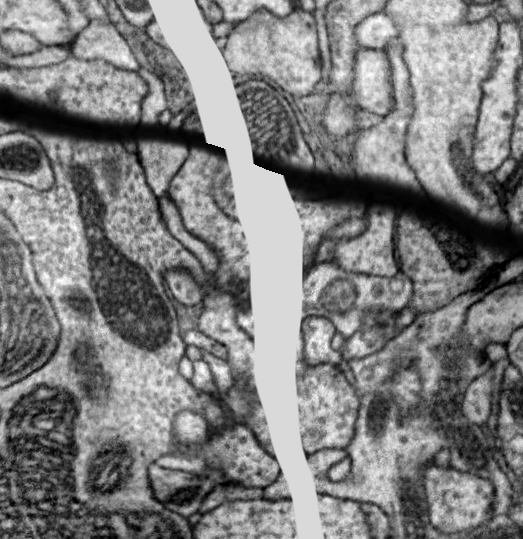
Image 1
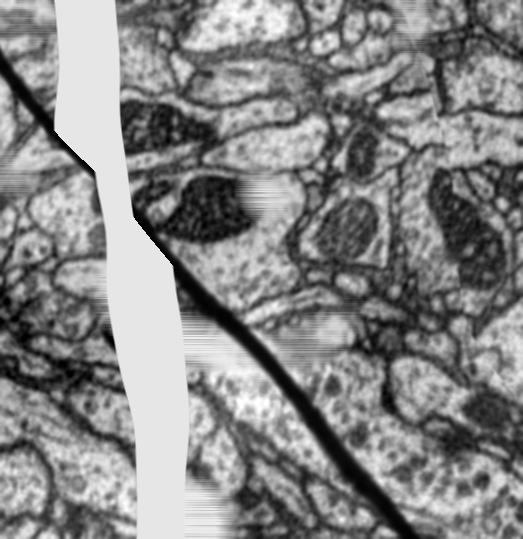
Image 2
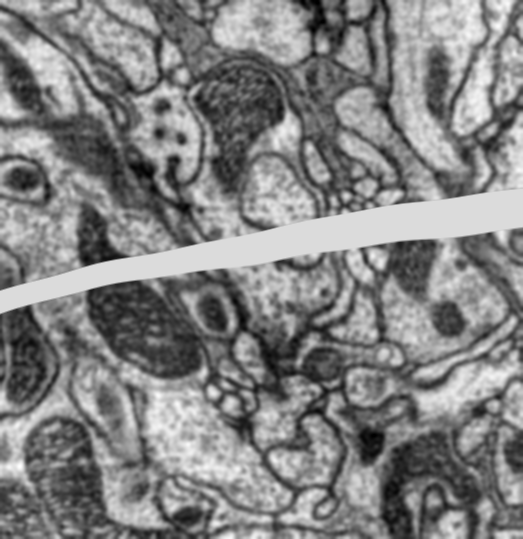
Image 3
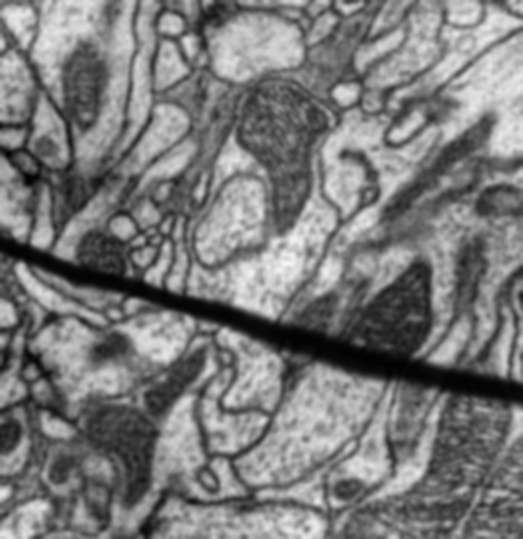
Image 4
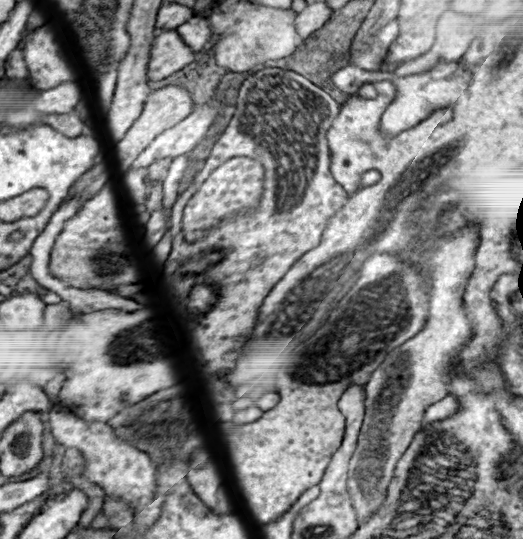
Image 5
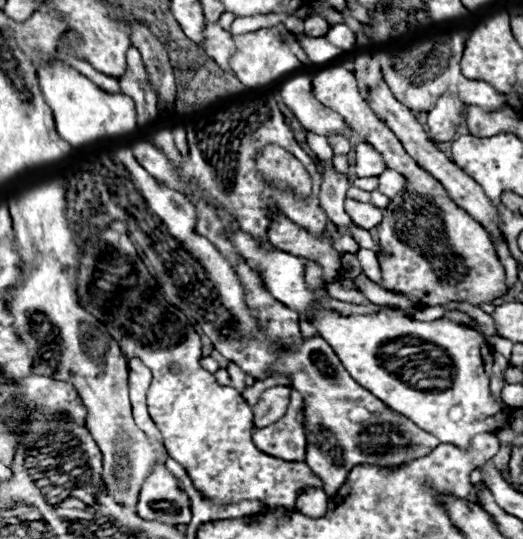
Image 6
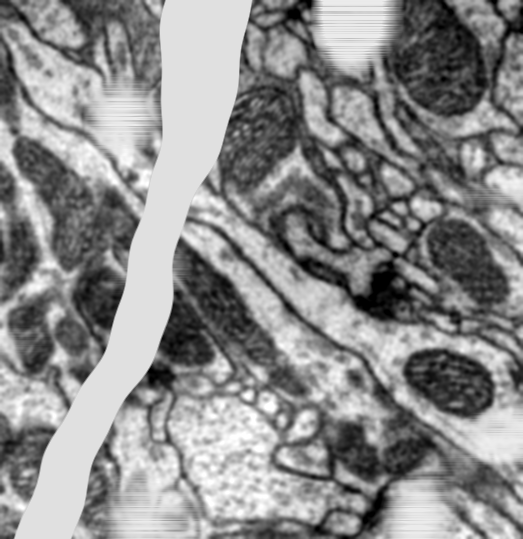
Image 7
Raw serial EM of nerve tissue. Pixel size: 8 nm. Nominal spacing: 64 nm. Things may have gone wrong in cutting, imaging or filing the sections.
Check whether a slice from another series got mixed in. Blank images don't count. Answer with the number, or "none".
2

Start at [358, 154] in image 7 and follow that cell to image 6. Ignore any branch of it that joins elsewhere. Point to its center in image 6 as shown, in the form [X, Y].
[340, 144]

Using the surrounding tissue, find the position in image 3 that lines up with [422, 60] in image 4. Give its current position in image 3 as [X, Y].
[94, 34]

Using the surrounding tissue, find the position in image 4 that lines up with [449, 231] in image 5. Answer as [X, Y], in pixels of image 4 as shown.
[466, 228]

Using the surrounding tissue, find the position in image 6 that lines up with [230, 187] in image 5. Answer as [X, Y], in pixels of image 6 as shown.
[277, 170]

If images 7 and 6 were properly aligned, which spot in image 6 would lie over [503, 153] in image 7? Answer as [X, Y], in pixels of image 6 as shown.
[470, 122]

